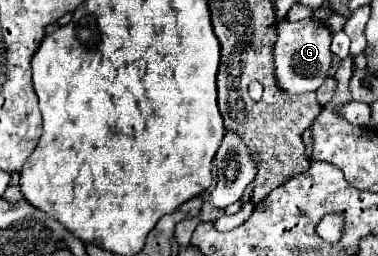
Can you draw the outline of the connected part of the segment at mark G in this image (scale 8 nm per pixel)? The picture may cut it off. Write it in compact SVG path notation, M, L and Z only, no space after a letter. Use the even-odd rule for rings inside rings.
M304 18L300 22L278 22L278 40L274 46L274 66L276 80L290 94L312 92L322 86L326 80L332 52L330 52L330 30L324 24L318 24L312 18Z

